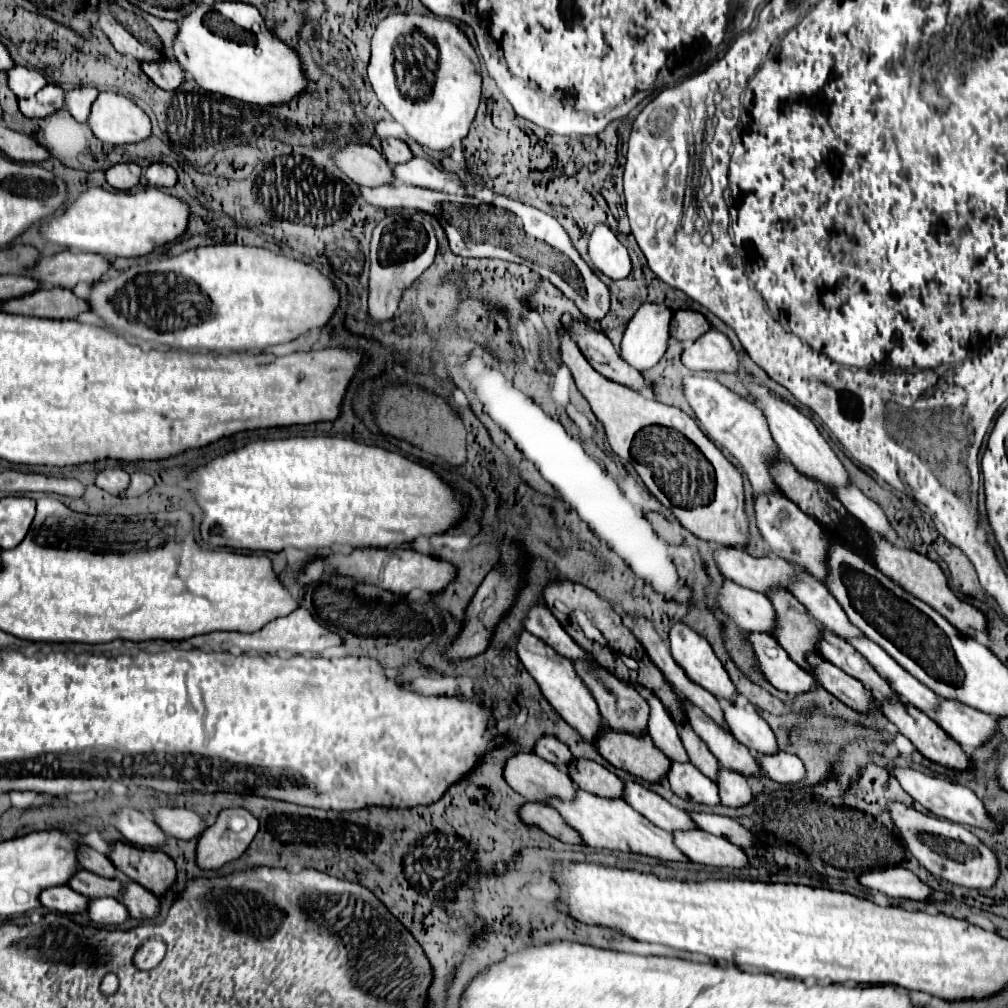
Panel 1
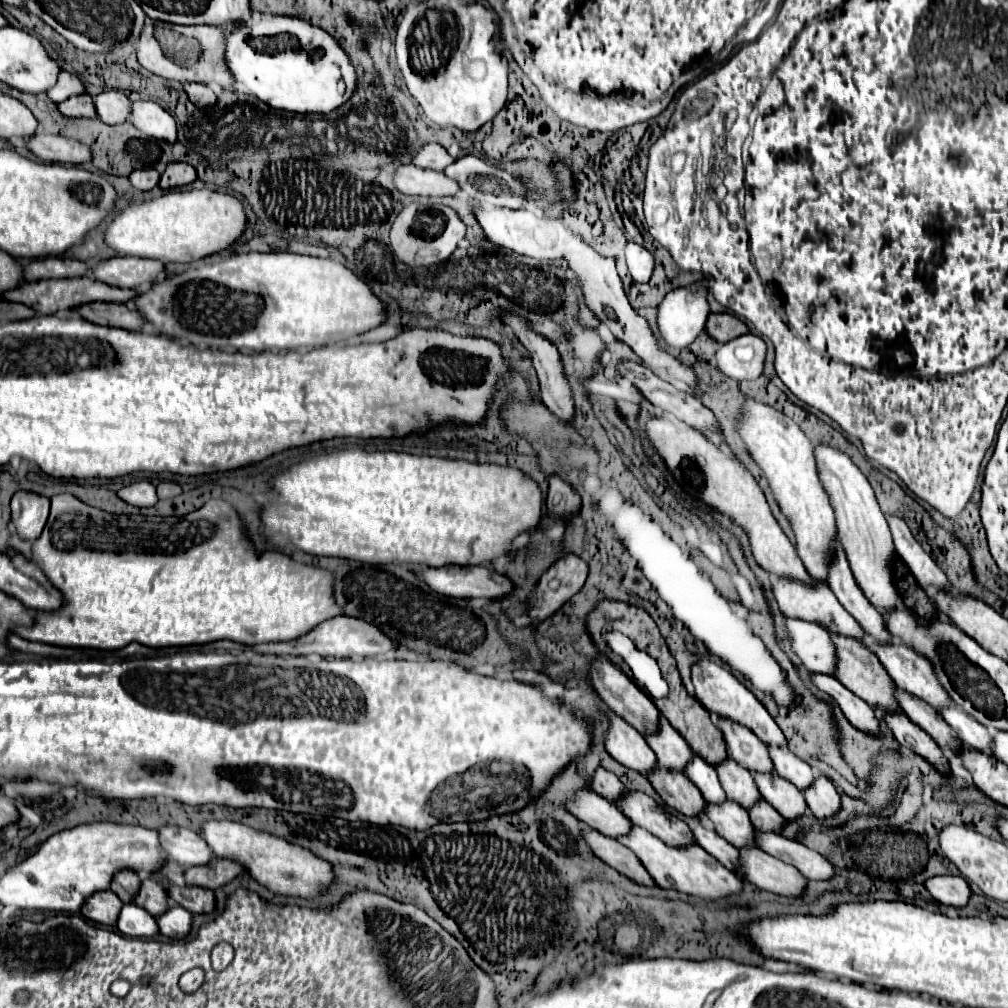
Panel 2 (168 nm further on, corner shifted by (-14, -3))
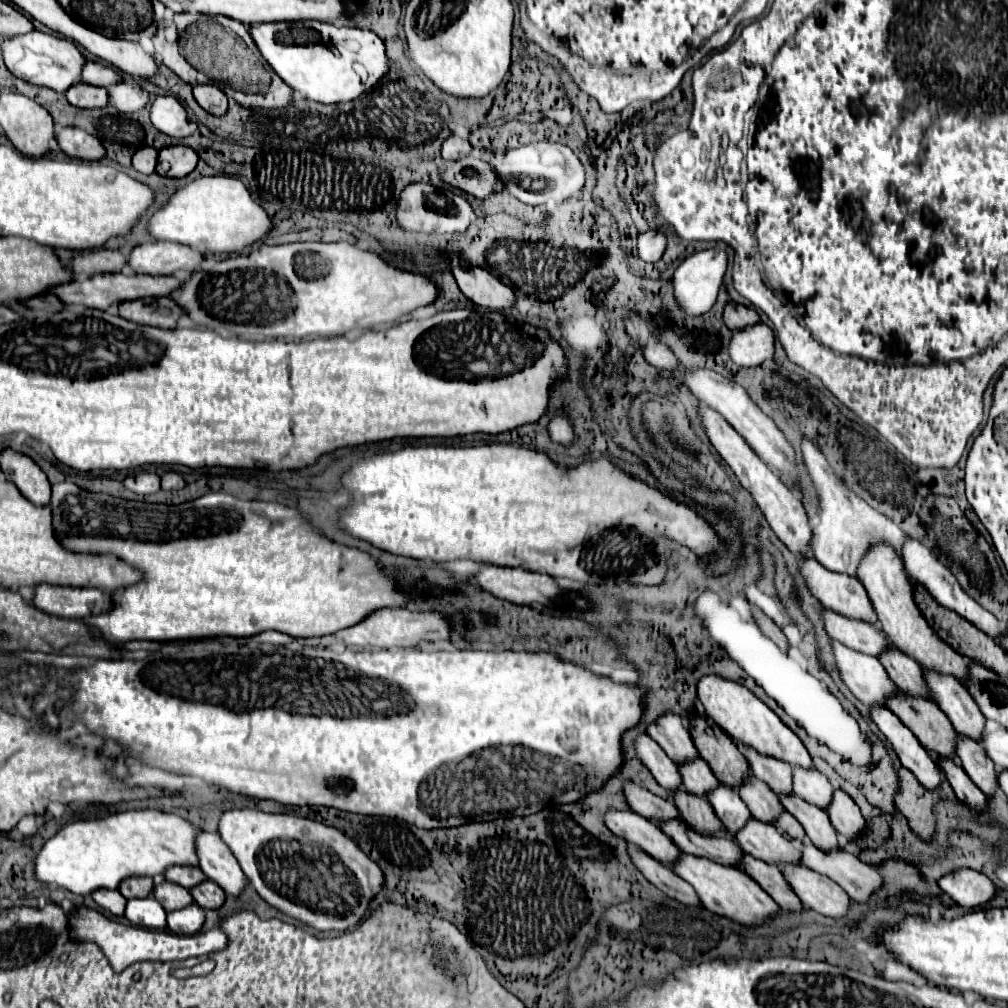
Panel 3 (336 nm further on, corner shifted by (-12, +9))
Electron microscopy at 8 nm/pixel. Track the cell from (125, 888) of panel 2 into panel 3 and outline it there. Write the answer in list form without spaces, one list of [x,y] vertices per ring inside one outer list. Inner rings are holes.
[[[130,876],[124,878],[118,886],[118,890],[130,900],[130,898],[146,898],[152,892],[152,884],[154,880],[148,876]]]

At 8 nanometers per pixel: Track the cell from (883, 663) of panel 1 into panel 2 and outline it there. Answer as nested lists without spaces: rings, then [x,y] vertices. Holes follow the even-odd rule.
[[[958,706],[944,708],[940,714],[950,724],[950,728],[954,730],[954,734],[964,742],[966,748],[972,748],[976,752],[990,754],[992,734],[990,734],[990,730],[986,726],[982,726],[980,722],[976,722],[972,716],[968,716]]]

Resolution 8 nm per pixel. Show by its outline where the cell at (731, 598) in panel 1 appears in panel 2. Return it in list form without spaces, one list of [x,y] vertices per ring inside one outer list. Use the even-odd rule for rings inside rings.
[[[786,618],[786,626],[792,636],[792,648],[804,666],[812,674],[836,676],[836,648],[830,634],[816,624],[794,618]]]

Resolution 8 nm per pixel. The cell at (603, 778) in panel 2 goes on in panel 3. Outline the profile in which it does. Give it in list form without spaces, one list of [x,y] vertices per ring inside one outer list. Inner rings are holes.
[[[624,780],[622,792],[628,798],[626,800],[628,806],[634,812],[646,816],[648,820],[670,820],[670,816],[678,816],[678,810],[670,800],[662,800],[654,796],[650,790],[638,786],[632,780]]]

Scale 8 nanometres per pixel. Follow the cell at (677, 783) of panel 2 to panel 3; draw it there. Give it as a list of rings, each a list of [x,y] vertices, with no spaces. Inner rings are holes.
[[[686,790],[674,792],[674,804],[686,824],[696,828],[700,834],[724,834],[724,826],[716,816],[714,808],[706,804],[704,796],[692,796]]]

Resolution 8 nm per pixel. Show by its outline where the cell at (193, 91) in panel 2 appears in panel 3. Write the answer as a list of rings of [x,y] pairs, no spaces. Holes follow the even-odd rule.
[[[208,84],[194,86],[194,98],[206,112],[216,114],[216,116],[222,116],[228,108],[226,94],[216,86],[208,86]]]

